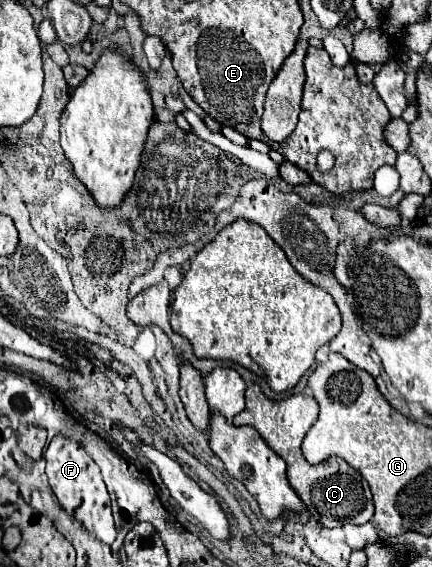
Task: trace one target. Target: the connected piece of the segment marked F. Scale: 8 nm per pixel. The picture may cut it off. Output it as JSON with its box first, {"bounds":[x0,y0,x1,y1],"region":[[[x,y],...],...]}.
{"bounds":[43,435,115,545],"region":[[[55,435],[51,443],[47,445],[43,457],[47,459],[47,477],[53,493],[57,495],[61,507],[73,515],[79,523],[85,525],[89,533],[93,533],[97,539],[101,539],[105,545],[111,545],[115,541],[115,525],[111,515],[111,499],[107,493],[107,487],[101,479],[101,471],[97,463],[85,453],[85,449],[63,435]]]}

